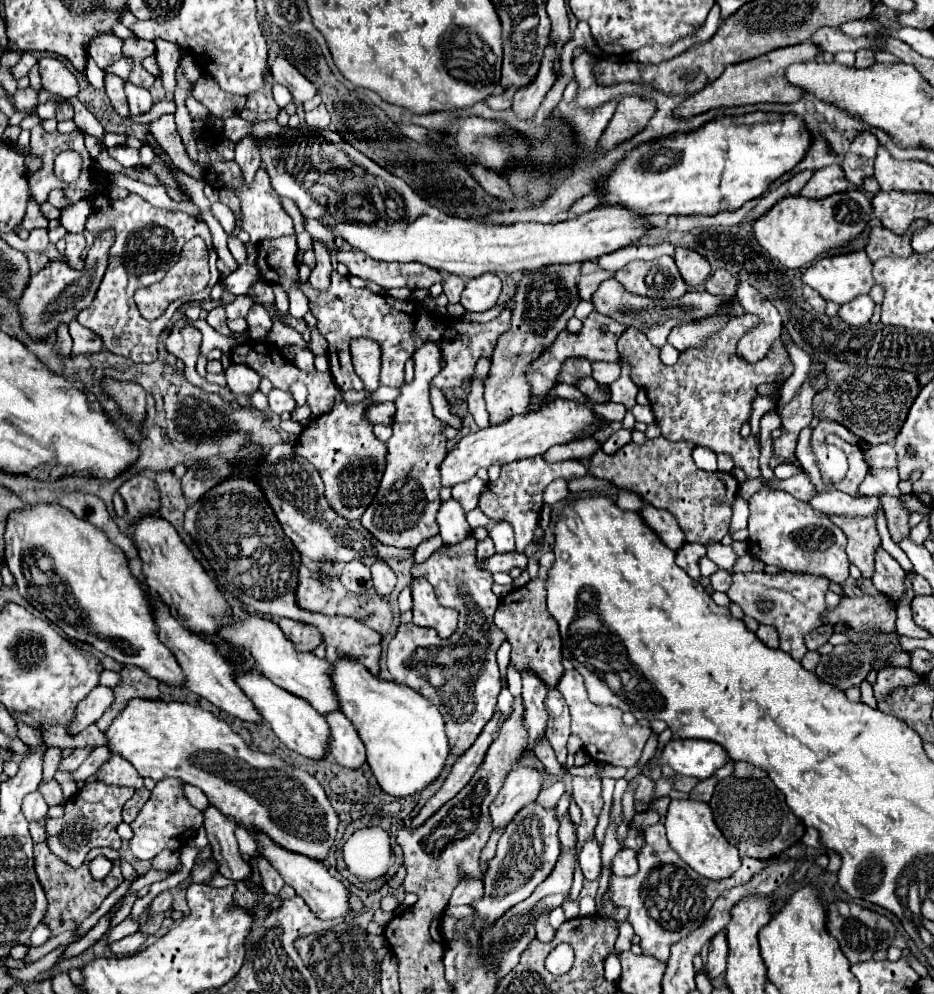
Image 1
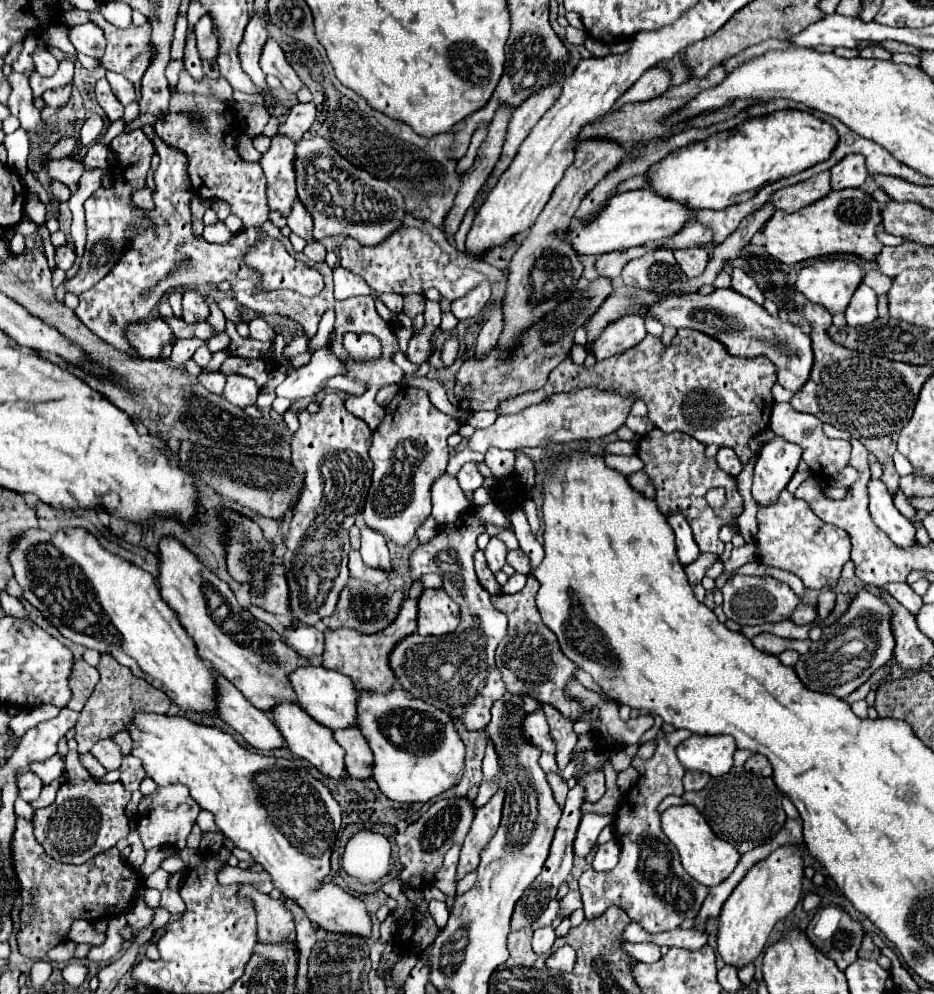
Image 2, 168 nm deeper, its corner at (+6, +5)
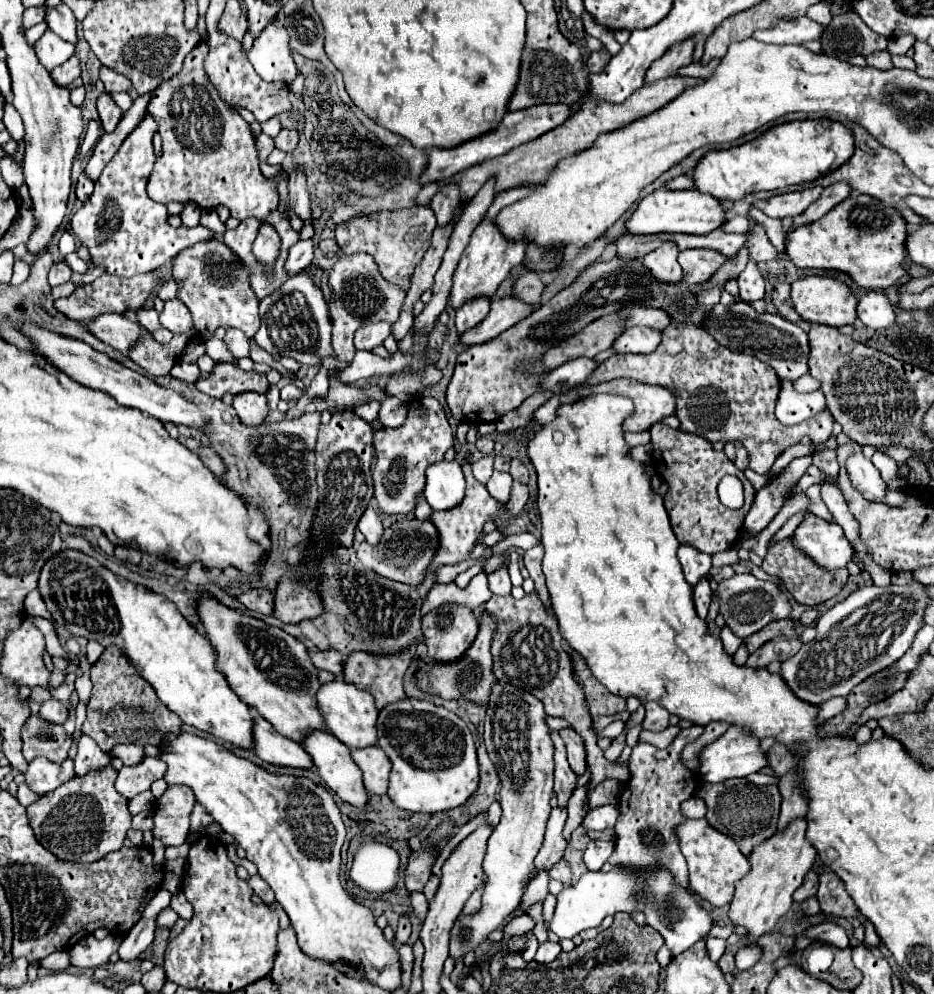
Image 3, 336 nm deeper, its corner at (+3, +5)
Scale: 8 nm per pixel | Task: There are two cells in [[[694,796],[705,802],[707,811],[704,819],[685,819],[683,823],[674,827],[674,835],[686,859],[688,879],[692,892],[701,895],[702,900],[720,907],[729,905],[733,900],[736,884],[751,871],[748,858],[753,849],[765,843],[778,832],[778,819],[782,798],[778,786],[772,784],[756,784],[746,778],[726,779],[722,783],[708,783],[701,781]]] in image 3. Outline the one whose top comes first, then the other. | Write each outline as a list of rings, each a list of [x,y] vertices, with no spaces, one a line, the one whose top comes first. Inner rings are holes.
[[[746,778],[726,779],[722,783],[701,781],[694,796],[705,802],[707,811],[704,819],[713,829],[728,835],[739,846],[741,854],[750,857],[753,849],[765,843],[778,832],[778,819],[782,798],[778,786],[756,784]]]
[[[685,819],[674,827],[674,835],[686,859],[688,879],[692,892],[701,895],[702,900],[720,907],[733,900],[736,884],[751,871],[748,857],[741,854],[739,846],[728,835],[713,829],[705,819]]]

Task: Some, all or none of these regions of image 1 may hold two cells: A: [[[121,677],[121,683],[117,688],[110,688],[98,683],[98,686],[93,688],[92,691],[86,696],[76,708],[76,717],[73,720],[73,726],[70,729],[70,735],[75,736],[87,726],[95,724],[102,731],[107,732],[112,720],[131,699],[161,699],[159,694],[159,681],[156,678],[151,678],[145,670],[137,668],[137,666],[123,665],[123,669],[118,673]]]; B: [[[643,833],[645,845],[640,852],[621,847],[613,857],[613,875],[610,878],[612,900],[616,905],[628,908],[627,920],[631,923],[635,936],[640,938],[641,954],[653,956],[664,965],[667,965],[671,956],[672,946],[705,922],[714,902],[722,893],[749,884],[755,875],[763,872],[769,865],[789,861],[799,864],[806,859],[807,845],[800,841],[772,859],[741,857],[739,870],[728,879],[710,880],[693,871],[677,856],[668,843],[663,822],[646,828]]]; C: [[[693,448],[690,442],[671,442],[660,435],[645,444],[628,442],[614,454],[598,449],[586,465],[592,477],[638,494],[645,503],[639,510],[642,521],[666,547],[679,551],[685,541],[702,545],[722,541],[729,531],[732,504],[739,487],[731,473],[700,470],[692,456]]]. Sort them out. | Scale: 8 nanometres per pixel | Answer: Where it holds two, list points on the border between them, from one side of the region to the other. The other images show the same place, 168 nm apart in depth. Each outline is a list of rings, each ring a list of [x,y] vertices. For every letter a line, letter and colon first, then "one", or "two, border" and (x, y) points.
A: two, border (113, 689), (111, 703), (94, 722)
B: two, border (637, 853), (638, 870), (634, 875), (613, 875)
C: two, border (645, 504), (648, 503), (669, 511), (675, 518), (685, 540)

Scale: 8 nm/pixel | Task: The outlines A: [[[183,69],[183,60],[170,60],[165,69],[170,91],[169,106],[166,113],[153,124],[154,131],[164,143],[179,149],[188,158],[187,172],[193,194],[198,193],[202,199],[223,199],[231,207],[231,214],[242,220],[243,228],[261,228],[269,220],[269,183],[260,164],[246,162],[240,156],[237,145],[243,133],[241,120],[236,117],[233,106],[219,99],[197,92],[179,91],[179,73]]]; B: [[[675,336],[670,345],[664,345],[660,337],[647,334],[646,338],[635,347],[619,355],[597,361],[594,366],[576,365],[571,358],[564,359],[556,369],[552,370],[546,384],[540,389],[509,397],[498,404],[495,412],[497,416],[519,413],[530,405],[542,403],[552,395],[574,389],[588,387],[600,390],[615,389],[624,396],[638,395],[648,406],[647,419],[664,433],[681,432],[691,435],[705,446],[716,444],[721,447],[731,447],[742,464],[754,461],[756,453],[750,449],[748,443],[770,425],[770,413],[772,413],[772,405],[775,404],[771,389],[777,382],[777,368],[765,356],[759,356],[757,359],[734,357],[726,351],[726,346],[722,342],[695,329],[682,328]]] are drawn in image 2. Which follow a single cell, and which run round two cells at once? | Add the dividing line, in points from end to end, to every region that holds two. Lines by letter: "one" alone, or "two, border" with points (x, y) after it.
A: one
B: one

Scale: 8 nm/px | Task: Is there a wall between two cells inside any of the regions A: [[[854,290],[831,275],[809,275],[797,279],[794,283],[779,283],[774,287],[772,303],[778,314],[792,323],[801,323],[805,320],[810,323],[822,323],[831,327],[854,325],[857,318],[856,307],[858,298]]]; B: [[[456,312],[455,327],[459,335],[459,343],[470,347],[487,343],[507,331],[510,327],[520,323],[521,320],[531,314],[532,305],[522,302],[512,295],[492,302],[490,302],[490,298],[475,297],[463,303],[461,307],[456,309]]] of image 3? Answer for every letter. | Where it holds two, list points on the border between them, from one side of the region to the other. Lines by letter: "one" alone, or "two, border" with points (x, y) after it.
A: two, border (790, 284), (790, 299), (796, 312), (804, 319)
B: two, border (490, 302), (488, 312), (482, 321), (475, 326), (470, 326), (459, 335)

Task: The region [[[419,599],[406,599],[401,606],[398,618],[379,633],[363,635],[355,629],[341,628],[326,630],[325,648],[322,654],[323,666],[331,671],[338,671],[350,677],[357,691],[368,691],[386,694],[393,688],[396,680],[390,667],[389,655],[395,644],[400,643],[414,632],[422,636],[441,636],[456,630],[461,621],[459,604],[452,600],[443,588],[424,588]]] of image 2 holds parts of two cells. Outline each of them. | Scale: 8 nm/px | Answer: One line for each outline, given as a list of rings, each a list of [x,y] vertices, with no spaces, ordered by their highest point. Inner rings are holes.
[[[424,588],[418,602],[417,633],[441,636],[456,630],[461,621],[459,604],[443,588]]]
[[[406,599],[401,606],[398,618],[379,633],[363,635],[355,629],[341,628],[326,630],[325,648],[322,654],[323,666],[331,671],[338,671],[342,675],[350,677],[357,691],[368,691],[386,694],[393,688],[396,680],[394,671],[390,667],[389,655],[395,644],[400,643],[407,636],[417,632],[419,599]]]

